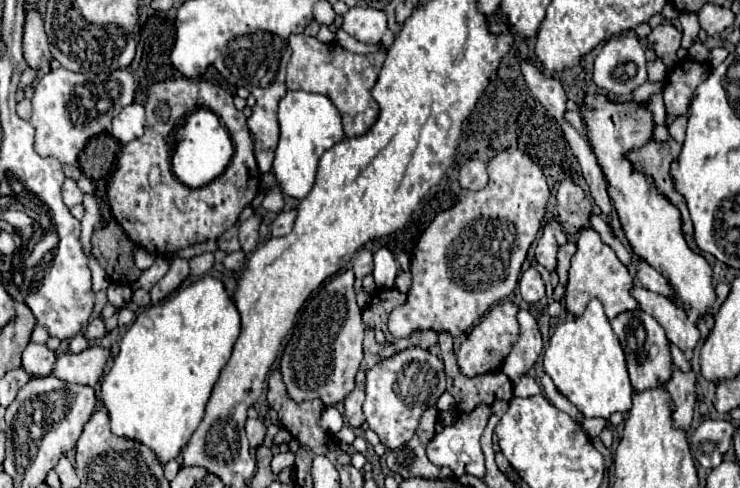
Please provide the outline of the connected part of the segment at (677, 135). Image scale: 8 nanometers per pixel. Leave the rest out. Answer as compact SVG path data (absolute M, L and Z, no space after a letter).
M678 116L670 126L668 126L668 132L670 132L670 136L674 138L674 140L678 140L678 142L682 142L684 140L684 134L686 134L686 122L688 122L688 116Z

